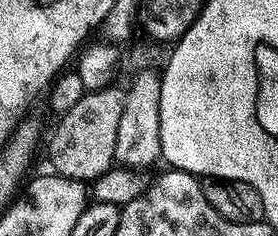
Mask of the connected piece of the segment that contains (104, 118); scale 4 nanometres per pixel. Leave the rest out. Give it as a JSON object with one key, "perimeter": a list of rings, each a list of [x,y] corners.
{"perimeter":[[[117,85],[104,87],[102,91],[85,94],[79,105],[56,120],[49,135],[49,163],[52,174],[63,178],[92,181],[114,166],[115,133],[119,129],[119,117],[123,113],[124,90]]]}

